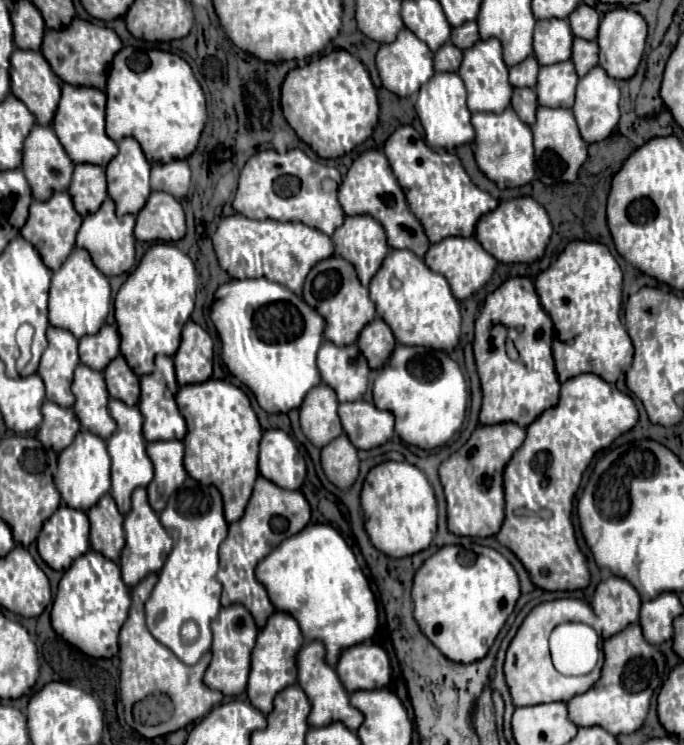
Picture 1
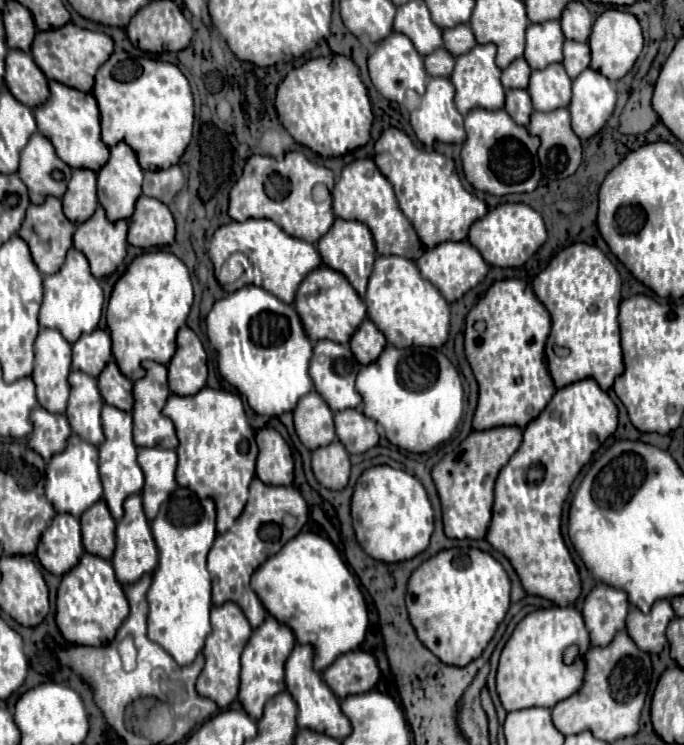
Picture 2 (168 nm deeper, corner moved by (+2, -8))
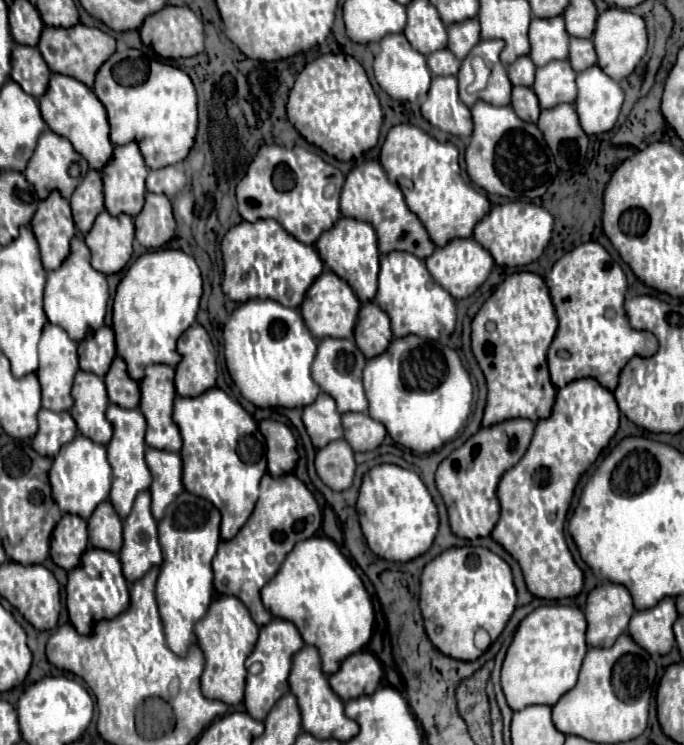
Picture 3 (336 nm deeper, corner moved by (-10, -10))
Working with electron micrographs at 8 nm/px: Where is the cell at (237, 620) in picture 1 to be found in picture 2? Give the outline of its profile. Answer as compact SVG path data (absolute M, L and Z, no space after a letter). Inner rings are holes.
M226 602L222 606L212 608L212 632L206 638L204 646L204 656L206 656L206 666L196 682L196 690L200 696L212 698L220 708L228 708L234 698L238 696L240 688L240 654L244 650L244 644L250 640L252 628L246 620L246 616L240 612L240 608L232 602Z

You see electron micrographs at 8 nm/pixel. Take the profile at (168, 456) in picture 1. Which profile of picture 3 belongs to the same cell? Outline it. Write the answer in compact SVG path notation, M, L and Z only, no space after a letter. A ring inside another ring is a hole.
M148 448L146 464L152 472L152 516L160 520L166 506L182 492L182 458L176 452Z

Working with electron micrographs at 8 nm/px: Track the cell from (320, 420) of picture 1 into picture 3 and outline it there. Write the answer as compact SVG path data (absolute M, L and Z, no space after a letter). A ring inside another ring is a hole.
M318 394L312 406L302 410L302 422L310 434L314 448L326 446L332 440L342 438L342 422L336 410L336 402L328 394Z

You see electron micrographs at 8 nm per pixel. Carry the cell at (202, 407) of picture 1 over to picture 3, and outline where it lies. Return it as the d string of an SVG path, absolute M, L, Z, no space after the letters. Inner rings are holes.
M220 388L206 390L196 398L176 396L174 422L182 434L184 488L208 498L220 510L220 538L230 540L246 524L258 500L258 484L266 472L264 436L252 416Z

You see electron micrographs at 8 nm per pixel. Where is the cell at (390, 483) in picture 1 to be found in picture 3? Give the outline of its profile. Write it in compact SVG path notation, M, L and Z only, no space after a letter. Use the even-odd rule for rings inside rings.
M380 464L364 474L356 510L370 550L384 560L408 562L418 558L432 546L438 530L438 512L424 482L416 472L396 464Z

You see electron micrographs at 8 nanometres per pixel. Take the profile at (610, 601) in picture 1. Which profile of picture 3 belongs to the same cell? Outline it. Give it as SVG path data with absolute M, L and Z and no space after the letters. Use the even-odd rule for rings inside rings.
M608 582L590 590L584 614L588 622L588 646L608 648L628 628L634 614L634 604L624 586Z

